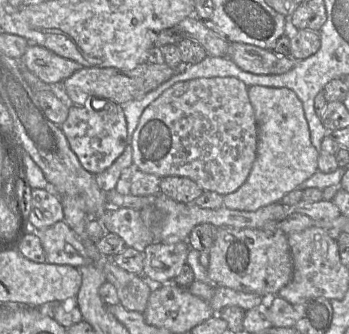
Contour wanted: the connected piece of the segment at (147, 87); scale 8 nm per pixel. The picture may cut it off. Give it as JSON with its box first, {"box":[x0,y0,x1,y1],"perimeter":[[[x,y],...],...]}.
{"box":[62,62,179,106],"perimeter":[[[144,62],[132,70],[120,70],[117,68],[86,68],[74,72],[66,78],[62,85],[72,103],[84,106],[88,97],[102,97],[118,105],[140,99],[148,92],[156,89],[160,84],[169,80],[179,68],[173,68],[164,64],[151,64]]]}

